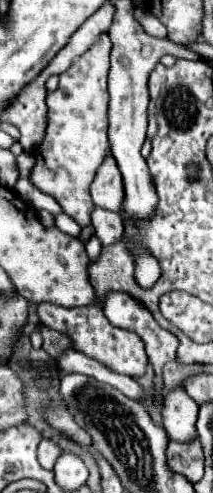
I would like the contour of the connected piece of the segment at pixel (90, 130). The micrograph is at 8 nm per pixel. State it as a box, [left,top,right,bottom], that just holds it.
[30,33,110,227]

